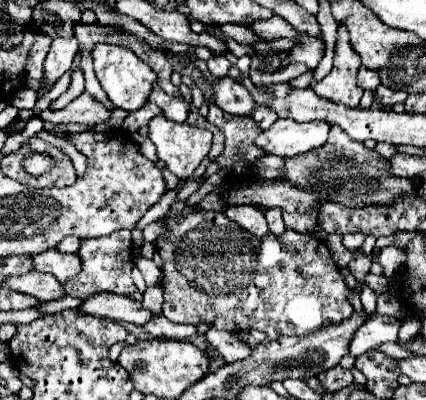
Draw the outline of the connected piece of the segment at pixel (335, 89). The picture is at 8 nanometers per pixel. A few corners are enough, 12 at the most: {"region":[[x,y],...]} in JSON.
{"region":[[338,28],[332,72],[314,92],[348,108],[358,106],[360,56]]}

